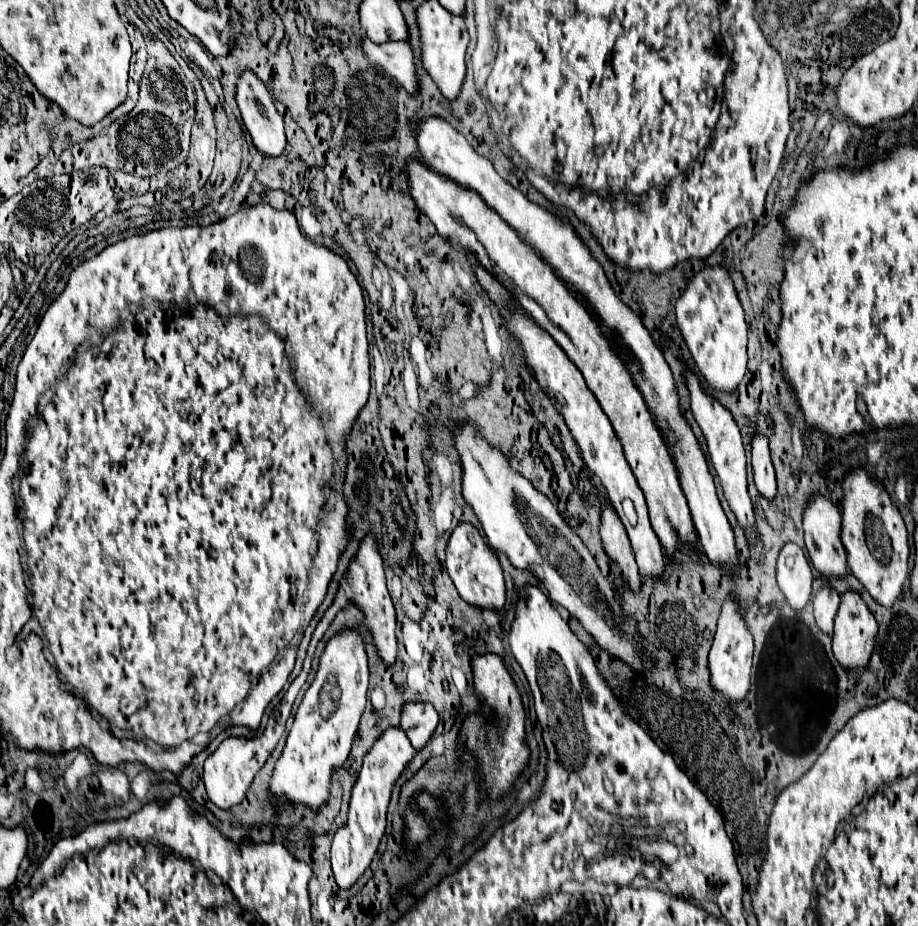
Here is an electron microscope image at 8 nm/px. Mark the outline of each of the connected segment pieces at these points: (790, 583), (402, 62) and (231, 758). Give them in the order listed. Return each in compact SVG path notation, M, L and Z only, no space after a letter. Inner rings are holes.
M791 541L785 543L777 557L777 583L795 611L801 611L805 603L813 597L811 581L813 575L805 551ZM797 591L801 591L799 597Z
M365 37L365 53L373 65L381 65L391 77L395 77L407 93L419 93L421 79L417 75L415 57L407 41L387 41L377 45Z
M277 721L277 727L269 727L259 737L253 737L253 739L225 739L217 747L217 751L207 757L207 761L203 765L203 783L207 789L209 801L213 801L219 809L229 809L245 797L245 791L249 789L249 783L253 781L255 773L263 767L269 753L281 739L283 725L285 725L285 721ZM265 733L273 735L273 737L265 737Z

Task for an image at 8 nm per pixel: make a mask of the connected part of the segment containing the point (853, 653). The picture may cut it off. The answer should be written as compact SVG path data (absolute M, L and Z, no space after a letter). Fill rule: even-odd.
M853 589L845 591L833 625L833 653L847 667L863 669L867 665L877 637L873 613Z

